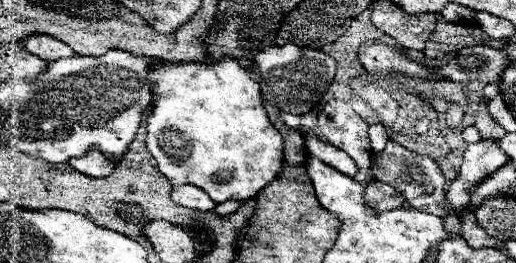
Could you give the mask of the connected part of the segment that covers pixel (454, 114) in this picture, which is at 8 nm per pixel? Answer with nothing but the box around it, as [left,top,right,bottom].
[447,102,463,126]

